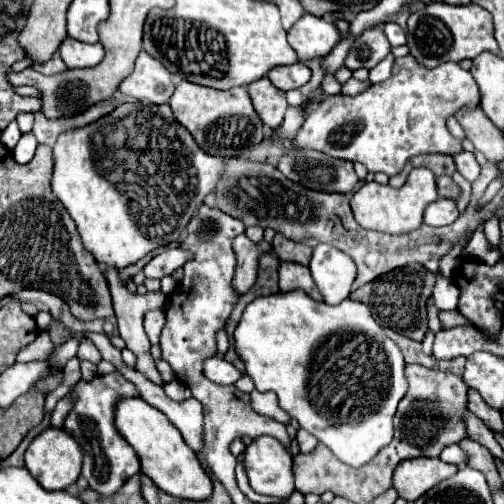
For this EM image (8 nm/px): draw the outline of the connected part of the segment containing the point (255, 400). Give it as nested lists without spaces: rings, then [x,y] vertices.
[[[251,392],[251,407],[261,415],[273,418],[282,424],[289,424],[291,417],[279,408],[275,392]]]

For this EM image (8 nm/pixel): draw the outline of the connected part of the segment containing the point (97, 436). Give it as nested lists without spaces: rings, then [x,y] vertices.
[[[119,372],[105,376],[97,374],[93,380],[81,378],[69,394],[75,400],[73,408],[65,416],[63,430],[67,430],[83,450],[83,476],[89,482],[89,488],[101,496],[113,496],[133,474],[141,470],[137,452],[129,446],[129,442],[115,426],[115,406],[123,398],[141,398],[141,394],[135,384]]]

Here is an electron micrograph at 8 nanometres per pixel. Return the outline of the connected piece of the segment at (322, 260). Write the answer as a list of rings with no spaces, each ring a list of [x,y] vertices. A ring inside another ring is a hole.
[[[315,246],[309,268],[327,304],[339,304],[351,294],[351,284],[357,274],[355,262],[335,246]]]

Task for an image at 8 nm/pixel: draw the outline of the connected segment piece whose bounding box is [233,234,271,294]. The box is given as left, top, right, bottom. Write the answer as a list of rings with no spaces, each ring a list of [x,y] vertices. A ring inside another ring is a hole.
[[[241,234],[233,242],[233,250],[237,254],[237,270],[235,270],[233,286],[237,294],[245,294],[255,284],[259,258],[271,250],[271,244],[265,240],[255,244],[245,234]]]

